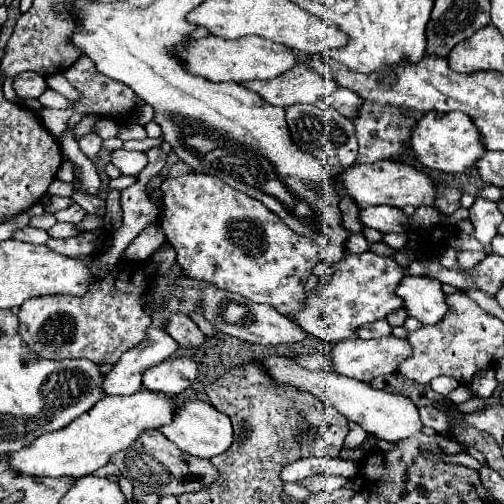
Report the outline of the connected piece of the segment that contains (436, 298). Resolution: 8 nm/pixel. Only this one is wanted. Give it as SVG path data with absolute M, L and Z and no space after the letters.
M407 274L397 286L397 296L405 300L407 314L423 324L437 324L449 312L449 306L445 306L447 294L435 278Z

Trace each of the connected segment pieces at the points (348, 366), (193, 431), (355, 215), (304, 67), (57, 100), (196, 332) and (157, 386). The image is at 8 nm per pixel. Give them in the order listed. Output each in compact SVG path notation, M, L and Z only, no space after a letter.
M385 336L385 338L377 338L377 340L361 340L361 338L347 338L345 342L337 342L331 352L329 352L329 360L331 360L331 368L337 374L361 380L361 382L371 382L373 378L381 376L381 374L389 374L395 372L397 366L403 362L403 358L409 358L409 354L413 354L409 340L405 338L395 338L395 336Z
M201 400L185 402L177 408L171 424L161 426L159 432L163 432L171 442L175 442L183 452L197 456L197 458L215 458L223 454L233 444L233 428L229 422L229 416L215 410L211 404L205 404Z
M345 194L343 198L341 198L341 202L339 202L339 208L341 208L341 212L343 212L343 226L347 226L347 230L353 230L353 234L355 232L363 232L363 222L359 220L359 206L357 206L357 202L349 196L349 194Z
M301 60L293 70L273 78L273 80L251 80L243 82L249 90L257 92L273 106L291 104L317 104L321 98L337 90L337 80L331 76L329 68L323 74L309 70L307 60Z
M51 88L45 90L45 94L39 98L39 102L41 102L41 106L51 106L51 108L67 108L69 106L67 98Z
M173 314L169 318L167 332L185 348L197 348L197 346L205 344L205 340L207 340L205 334L197 328L197 324L183 314Z
M169 358L143 374L143 386L149 390L163 390L179 394L193 384L197 376L197 364L189 358Z

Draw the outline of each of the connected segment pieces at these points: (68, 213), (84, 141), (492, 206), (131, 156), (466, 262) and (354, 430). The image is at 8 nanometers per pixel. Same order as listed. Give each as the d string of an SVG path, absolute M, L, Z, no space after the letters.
M71 204L67 210L55 212L55 218L59 222L71 222L71 224L79 224L85 216L87 216L87 212L81 206L77 206L77 204Z
M89 134L83 137L78 144L79 148L85 152L87 158L95 158L97 152L101 150L101 142L103 142L103 140L101 140L97 134Z
M475 198L469 208L469 220L475 226L475 238L485 246L487 254L491 254L491 240L497 236L497 226L503 222L503 214L499 212L495 202Z
M115 150L111 152L111 162L121 170L125 176L139 176L141 170L147 166L145 152L129 152L129 150Z
M459 252L459 264L463 268L473 268L477 266L477 262L481 262L481 258L485 258L487 254L485 252Z
M349 421L348 426L349 433L345 438L343 447L356 449L364 442L368 434L355 422Z

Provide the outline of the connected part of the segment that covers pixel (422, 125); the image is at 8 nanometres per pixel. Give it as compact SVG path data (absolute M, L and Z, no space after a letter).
M427 112L425 118L417 122L417 128L411 134L411 148L415 150L419 162L427 168L459 174L477 164L481 154L487 152L483 138L479 136L475 122L461 112Z

